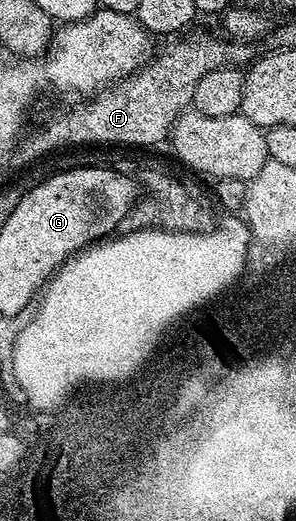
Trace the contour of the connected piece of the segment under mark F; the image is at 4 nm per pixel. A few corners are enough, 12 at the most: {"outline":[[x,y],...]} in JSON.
{"outline":[[169,40],[143,69],[19,146],[156,145],[205,75],[247,66],[251,44]]}

